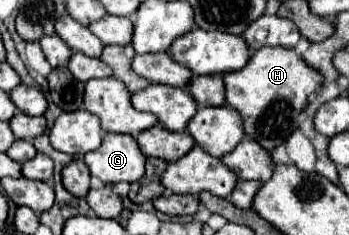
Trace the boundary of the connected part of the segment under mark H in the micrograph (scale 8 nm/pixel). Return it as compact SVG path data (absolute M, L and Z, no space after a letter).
M266 46L252 54L250 62L238 70L224 74L226 104L242 114L246 136L254 138L266 150L274 150L284 144L288 136L298 128L298 114L306 108L308 96L316 92L324 82L324 76L304 62L294 48Z

